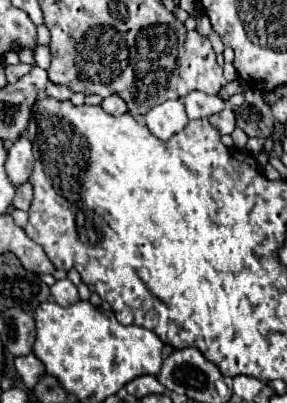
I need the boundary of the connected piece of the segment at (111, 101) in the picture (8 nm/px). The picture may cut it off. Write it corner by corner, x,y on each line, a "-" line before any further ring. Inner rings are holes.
117,95
105,97
101,107
103,107
103,111
109,113
109,115
123,115
123,113
127,113
127,105
125,105
125,101
123,101
121,97
117,97

